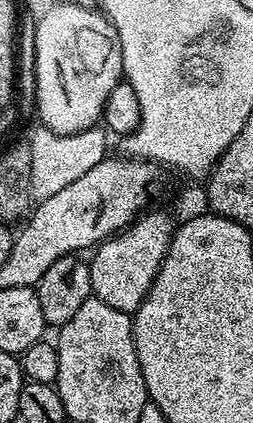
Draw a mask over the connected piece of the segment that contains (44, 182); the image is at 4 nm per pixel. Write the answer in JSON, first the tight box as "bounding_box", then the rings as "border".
{"bounding_box":[29,125,109,201],"border":[[[37,125],[29,138],[32,196],[39,201],[49,198],[57,195],[62,188],[67,187],[74,180],[81,179],[82,175],[106,157],[107,140],[109,139],[106,132],[99,127],[92,127],[84,132],[60,134]]]}

